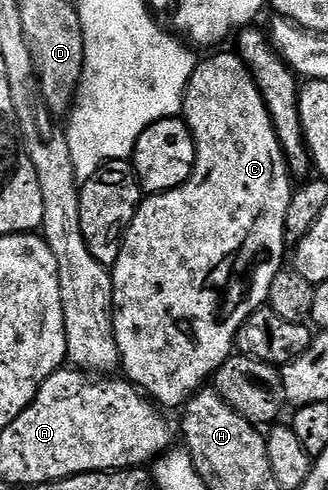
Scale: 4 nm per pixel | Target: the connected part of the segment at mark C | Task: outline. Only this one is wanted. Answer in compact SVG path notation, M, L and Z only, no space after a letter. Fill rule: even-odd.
M230 52L230 54L217 54L214 58L209 58L198 65L197 70L193 74L193 78L190 80L188 95L188 110L187 118L190 123L195 124L197 122L195 137L197 140L197 167L193 169L193 175L183 183L179 188L174 190L168 190L165 194L154 194L152 196L146 197L142 201L141 206L137 210L137 215L135 220L131 223L128 230L125 231L125 236L121 244L121 255L119 260L111 268L111 273L113 275L113 331L115 332L115 340L119 344L119 352L121 353L121 364L120 369L123 371L124 377L128 381L132 382L134 386L140 388L158 407L166 408L165 406L177 406L177 408L184 407L185 403L193 397L194 394L198 393L206 385L205 382L214 377L217 371L220 370L222 364L226 362L235 354L235 343L238 341L243 324L246 322L251 315L255 313L256 310L262 309L269 301L269 293L271 292L271 284L275 284L275 276L279 276L283 267L287 262L287 254L285 258L285 241L287 241L287 235L285 233L285 225L287 224L287 212L291 208L291 200L295 193L295 182L289 173L289 164L286 159L283 148L279 144L279 136L275 130L275 124L271 116L269 115L269 109L259 88L257 87L257 81L253 79L253 74L250 72L246 66L245 61L241 59L236 53Z

